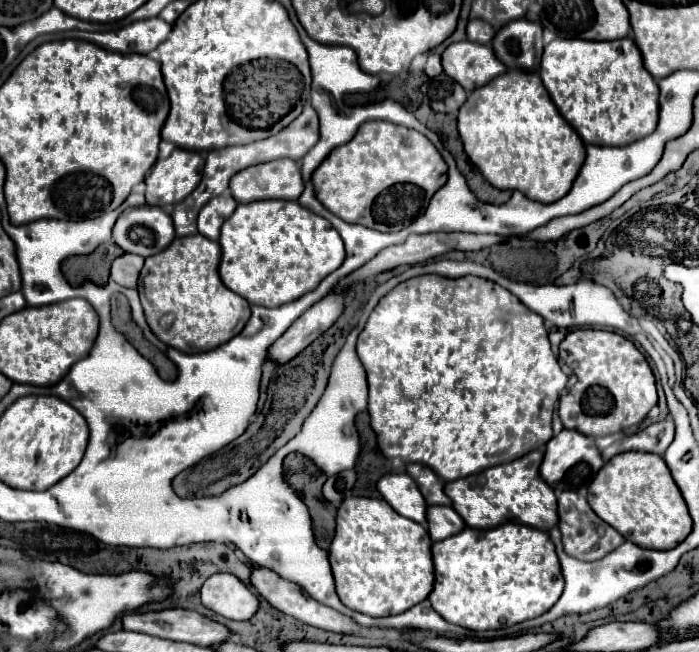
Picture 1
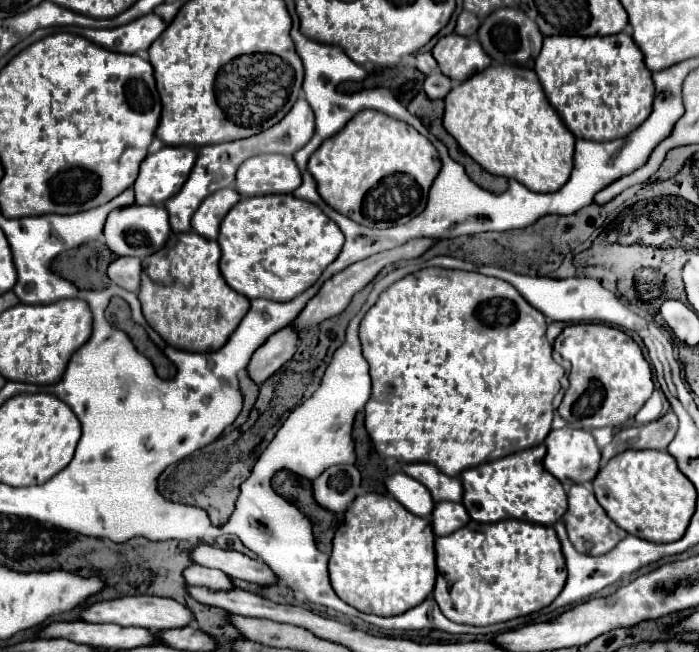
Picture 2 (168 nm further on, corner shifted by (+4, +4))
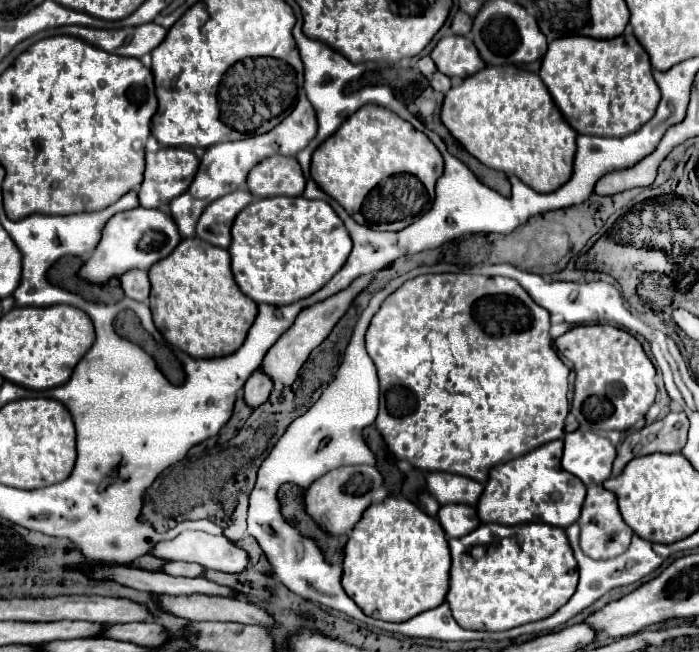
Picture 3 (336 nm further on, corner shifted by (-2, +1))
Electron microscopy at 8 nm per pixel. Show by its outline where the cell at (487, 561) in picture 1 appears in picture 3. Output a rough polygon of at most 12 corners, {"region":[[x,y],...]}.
{"region":[[481,524],[449,540],[467,630],[555,614],[577,588],[563,528]]}

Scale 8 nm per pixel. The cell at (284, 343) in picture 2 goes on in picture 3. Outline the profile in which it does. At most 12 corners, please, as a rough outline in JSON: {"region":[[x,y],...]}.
{"region":[[255,370],[245,384],[245,404],[251,408],[267,400],[273,382]]}

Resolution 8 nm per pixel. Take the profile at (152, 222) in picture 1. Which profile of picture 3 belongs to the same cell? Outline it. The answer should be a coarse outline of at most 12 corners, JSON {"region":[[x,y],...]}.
{"region":[[163,210],[109,218],[79,276],[105,284],[149,270],[181,242]]}

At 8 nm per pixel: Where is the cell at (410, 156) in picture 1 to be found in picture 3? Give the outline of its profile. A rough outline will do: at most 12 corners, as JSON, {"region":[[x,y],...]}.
{"region":[[361,106],[311,158],[357,224],[403,230],[443,158],[407,120]]}

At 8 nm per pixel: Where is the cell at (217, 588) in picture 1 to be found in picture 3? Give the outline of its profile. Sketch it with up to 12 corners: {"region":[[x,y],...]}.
{"region":[[167,562],[161,570],[171,576],[203,576],[203,566]]}

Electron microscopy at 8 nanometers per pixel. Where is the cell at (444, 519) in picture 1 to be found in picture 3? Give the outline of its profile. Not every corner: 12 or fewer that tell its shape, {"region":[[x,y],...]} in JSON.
{"region":[[441,506],[439,522],[449,538],[481,524],[475,506]]}

